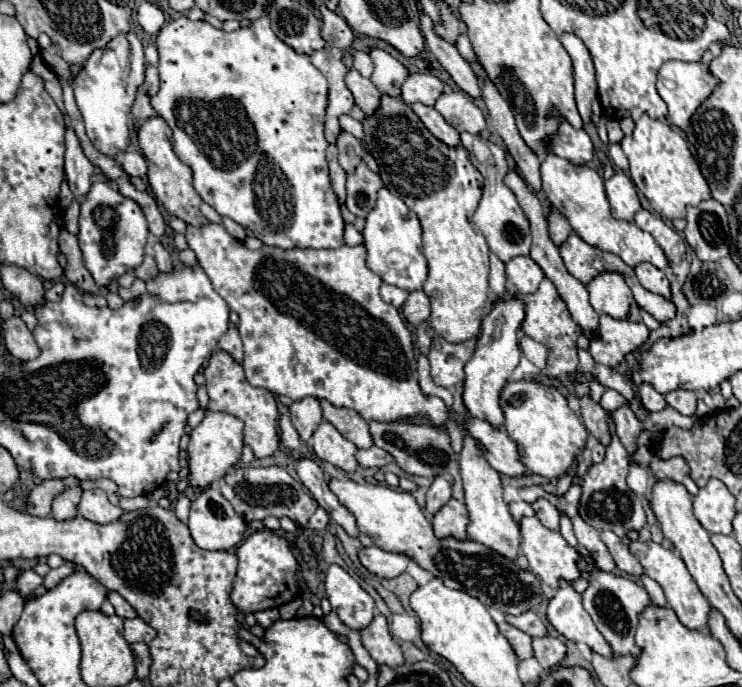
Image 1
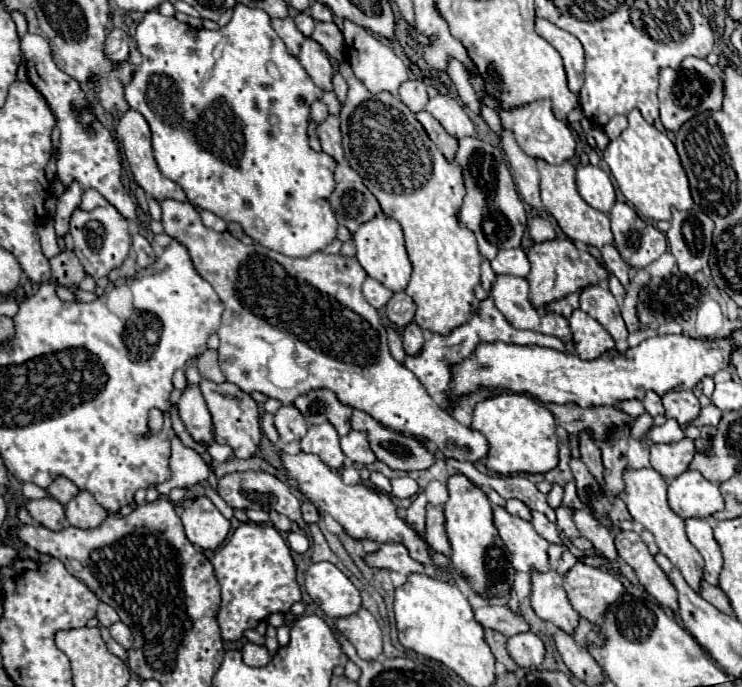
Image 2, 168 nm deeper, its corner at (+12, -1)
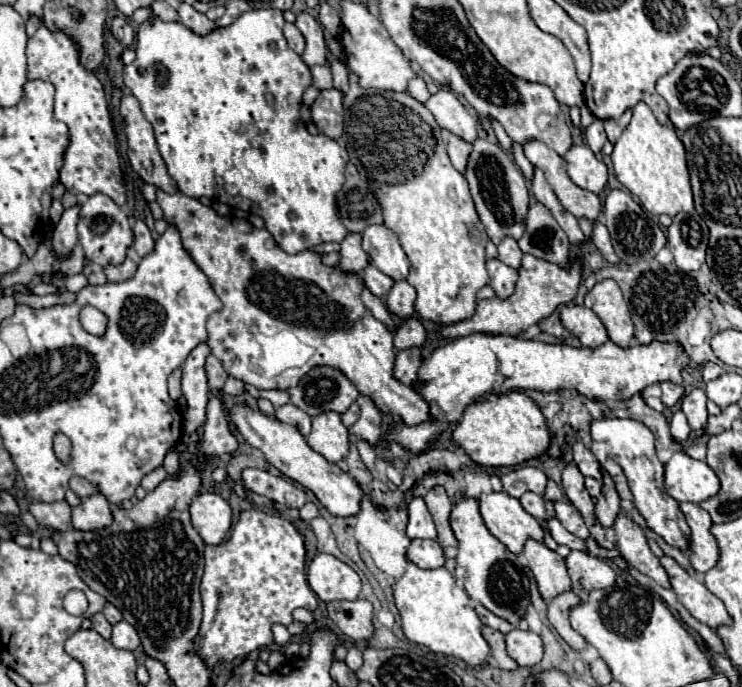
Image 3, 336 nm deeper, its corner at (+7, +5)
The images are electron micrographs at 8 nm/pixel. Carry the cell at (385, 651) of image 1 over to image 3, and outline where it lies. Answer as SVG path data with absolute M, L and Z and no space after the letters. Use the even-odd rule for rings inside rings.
M359 598L353 602L329 602L327 614L345 636L357 642L369 642L373 638L373 604L369 600Z

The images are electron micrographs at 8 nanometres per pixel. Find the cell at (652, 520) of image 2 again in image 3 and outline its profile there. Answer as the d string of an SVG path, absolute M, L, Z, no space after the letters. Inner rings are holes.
M607 418L591 422L591 436L593 440L605 442L609 446L609 456L623 468L629 480L635 508L645 518L647 528L661 536L669 546L675 546L685 552L685 546L689 546L689 526L685 526L685 518L681 518L679 504L665 492L663 464L657 460L653 446L655 438L651 430L645 424L629 418Z

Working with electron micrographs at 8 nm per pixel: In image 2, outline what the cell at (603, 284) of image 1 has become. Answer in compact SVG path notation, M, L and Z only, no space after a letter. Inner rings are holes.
M596 284L596 286L584 288L580 294L580 310L584 310L588 316L598 320L608 330L608 334L616 342L618 352L628 350L628 344L626 344L628 330L626 330L626 324L620 316L618 300L614 298L614 294L606 286Z

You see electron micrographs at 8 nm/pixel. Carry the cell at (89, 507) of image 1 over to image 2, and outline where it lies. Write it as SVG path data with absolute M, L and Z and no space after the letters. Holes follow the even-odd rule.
M80 492L76 498L72 498L66 504L66 520L74 528L96 528L102 524L102 520L108 516L108 512L94 500L90 492Z

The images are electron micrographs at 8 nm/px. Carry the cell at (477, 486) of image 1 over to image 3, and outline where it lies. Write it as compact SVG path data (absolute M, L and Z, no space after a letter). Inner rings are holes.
M461 496L453 504L451 528L455 532L455 538L459 540L455 578L463 582L467 594L473 600L481 602L487 610L517 626L519 620L525 616L529 604L529 590L527 590L529 580L523 574L523 568L517 564L517 556L487 530L479 512L477 498ZM495 564L513 564L513 566L495 566Z

